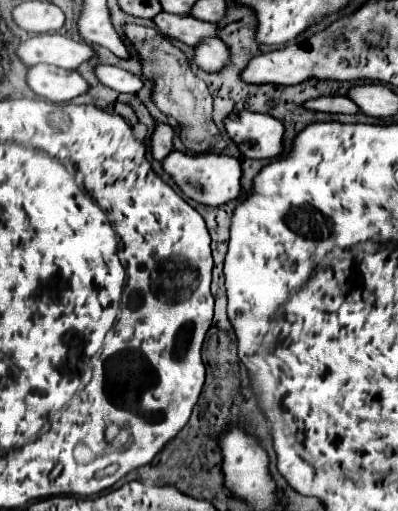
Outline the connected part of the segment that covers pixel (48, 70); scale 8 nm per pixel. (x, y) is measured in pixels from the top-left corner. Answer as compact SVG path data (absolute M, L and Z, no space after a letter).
M32 65L26 71L28 87L42 99L52 103L64 103L80 93L86 93L86 81L76 73L52 65Z

